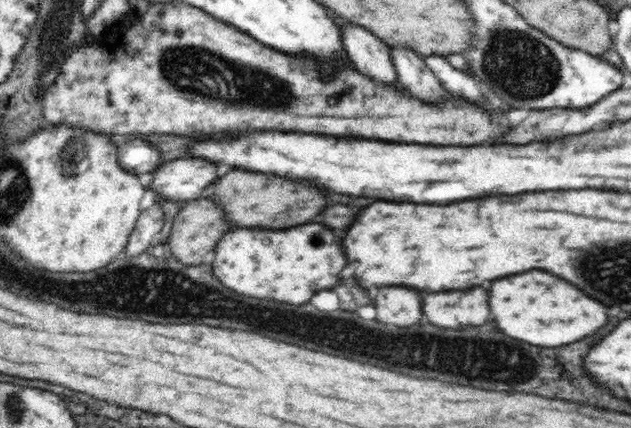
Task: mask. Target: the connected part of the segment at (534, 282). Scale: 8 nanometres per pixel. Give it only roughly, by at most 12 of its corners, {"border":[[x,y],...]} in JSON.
{"border":[[544,270],[490,284],[500,330],[562,346],[606,306]]}

